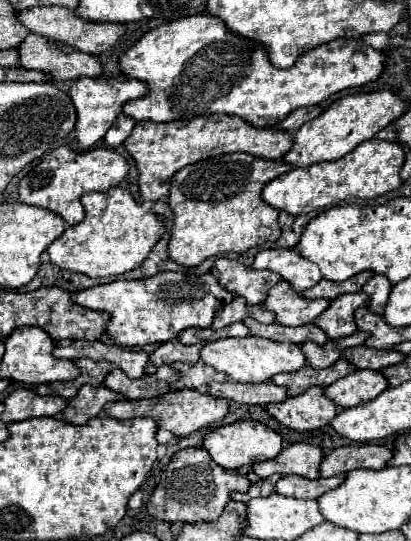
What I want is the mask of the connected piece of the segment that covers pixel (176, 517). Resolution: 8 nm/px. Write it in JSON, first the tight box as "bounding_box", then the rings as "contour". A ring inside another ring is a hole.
{"bounding_box":[147,448,251,524],"contour":[[[185,448],[173,454],[167,468],[161,472],[155,490],[147,500],[147,512],[153,518],[165,520],[169,524],[185,522],[209,522],[223,512],[229,502],[229,492],[245,492],[251,482],[235,470],[225,470],[217,466],[209,452],[203,448]]]}

